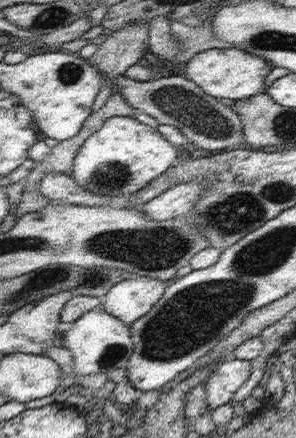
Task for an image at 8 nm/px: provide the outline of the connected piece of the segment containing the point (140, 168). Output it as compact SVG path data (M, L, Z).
M113 116L80 146L70 174L85 190L103 196L128 196L169 170L177 152L177 147L163 138L158 127L147 126L134 117Z

